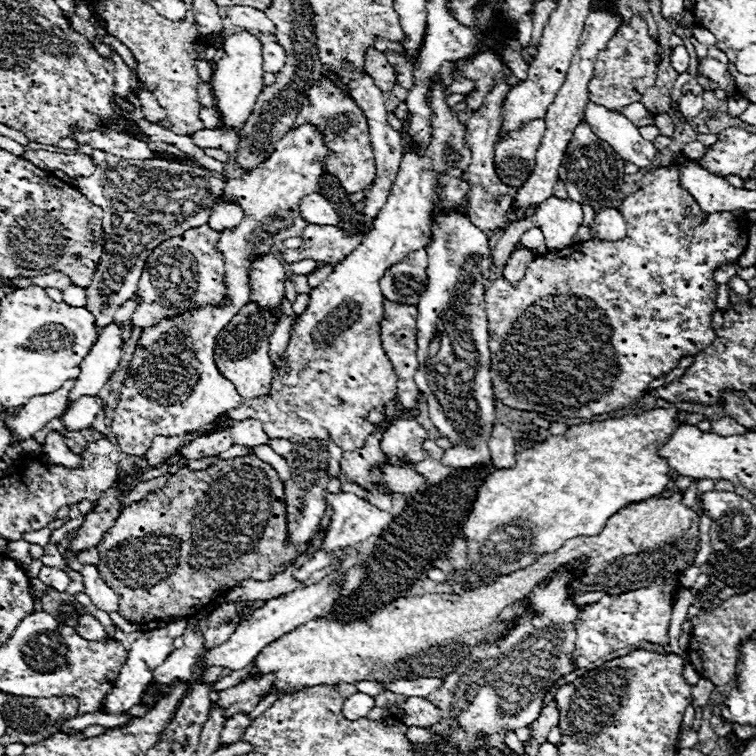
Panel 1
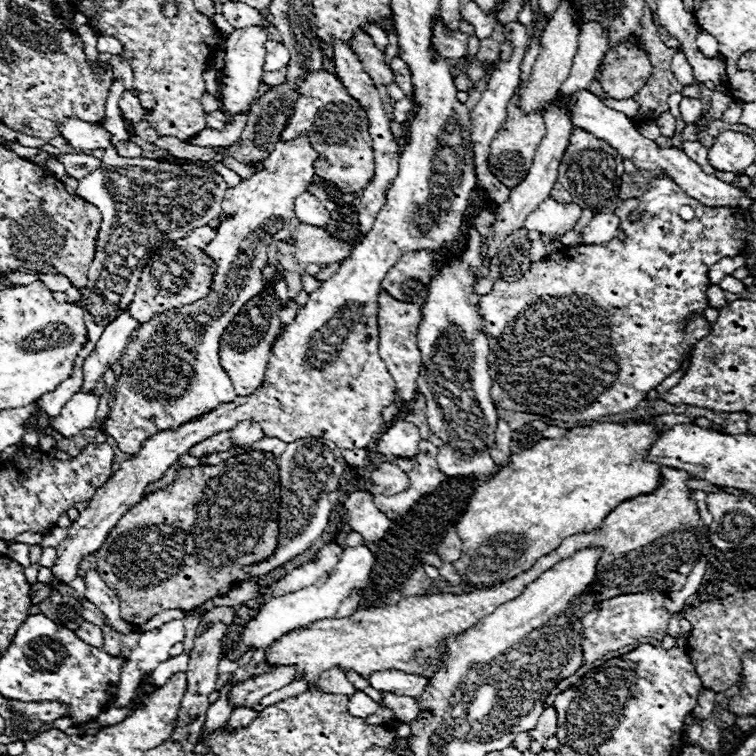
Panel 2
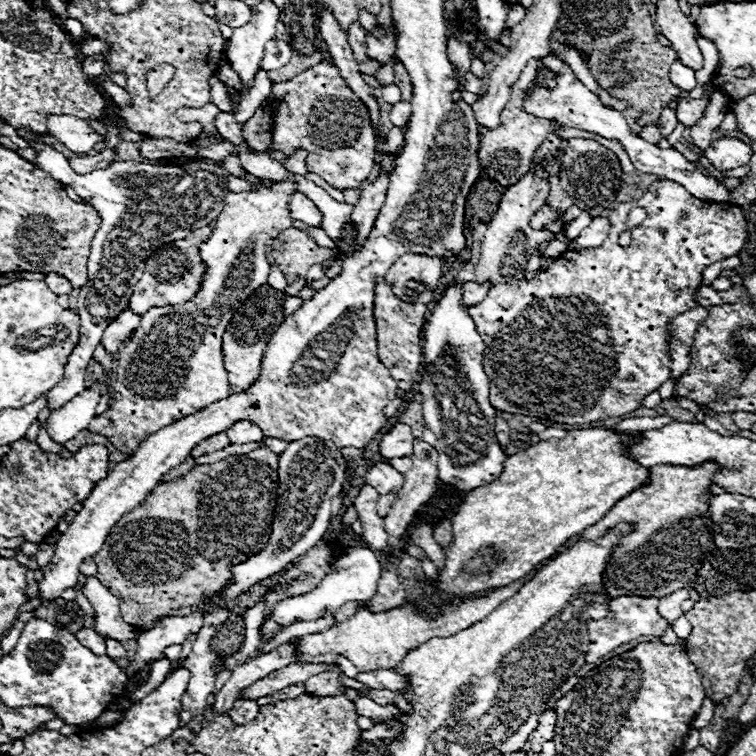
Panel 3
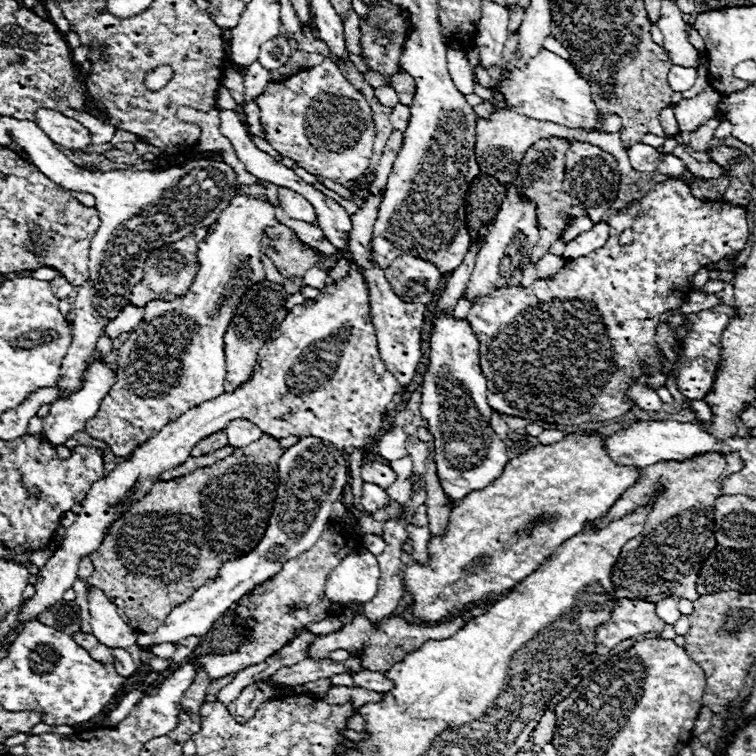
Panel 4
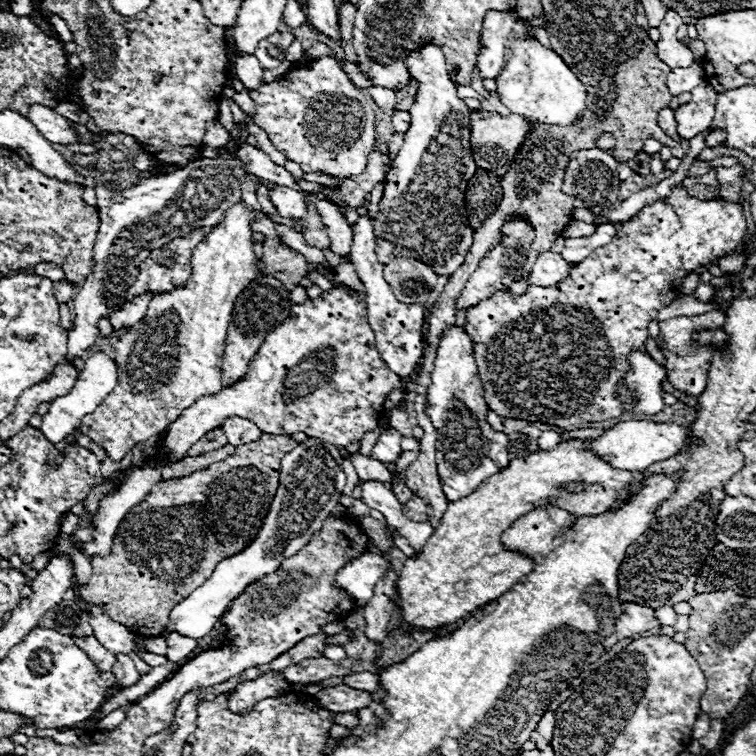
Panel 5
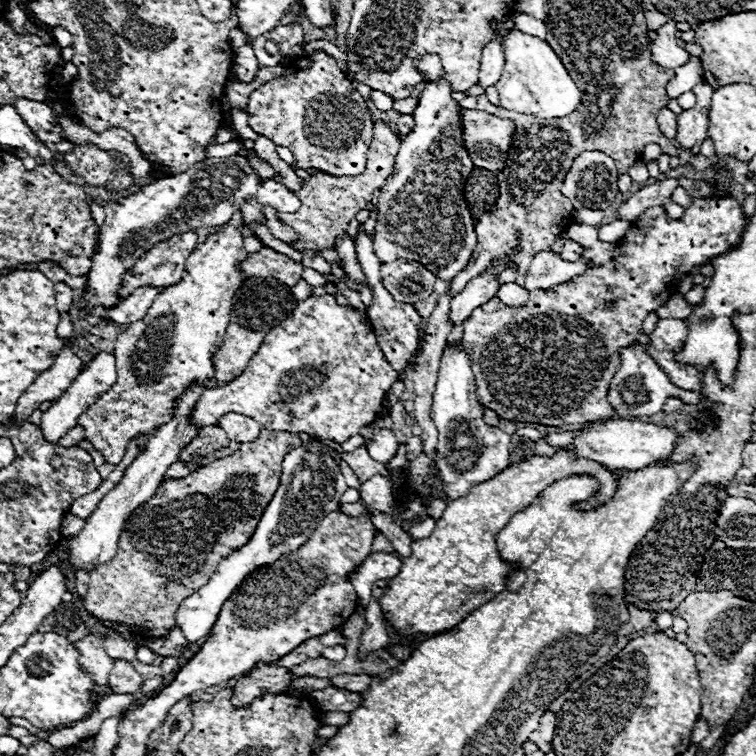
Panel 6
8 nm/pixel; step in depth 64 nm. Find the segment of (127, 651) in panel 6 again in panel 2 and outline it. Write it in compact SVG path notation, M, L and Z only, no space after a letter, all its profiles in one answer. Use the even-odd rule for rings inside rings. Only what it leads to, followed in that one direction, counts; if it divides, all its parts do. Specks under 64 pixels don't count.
M94 570L86 572L84 582L86 582L86 594L84 596L106 616L106 620L104 620L106 626L110 626L118 634L134 632L132 624L124 622L122 616L120 616L120 600L118 600L118 596L102 582L102 578Z

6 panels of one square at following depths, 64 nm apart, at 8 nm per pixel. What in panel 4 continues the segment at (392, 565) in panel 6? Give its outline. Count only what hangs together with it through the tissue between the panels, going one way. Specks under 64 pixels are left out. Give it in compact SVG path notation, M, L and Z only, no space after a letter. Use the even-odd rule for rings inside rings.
M368 550L350 554L340 562L338 568L332 570L326 582L326 596L332 602L364 604L374 598L378 578L380 566L374 554L370 554Z

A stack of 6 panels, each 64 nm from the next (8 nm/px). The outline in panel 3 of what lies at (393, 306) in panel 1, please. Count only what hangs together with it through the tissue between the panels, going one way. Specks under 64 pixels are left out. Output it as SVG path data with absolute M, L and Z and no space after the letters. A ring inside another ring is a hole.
M384 278L376 280L374 288L374 318L376 318L376 330L378 330L378 354L382 362L388 366L392 378L398 382L398 388L402 392L412 392L412 386L416 382L420 364L422 364L422 348L420 348L420 332L424 326L424 304L406 304L400 298L396 298L390 290L390 284L384 282Z

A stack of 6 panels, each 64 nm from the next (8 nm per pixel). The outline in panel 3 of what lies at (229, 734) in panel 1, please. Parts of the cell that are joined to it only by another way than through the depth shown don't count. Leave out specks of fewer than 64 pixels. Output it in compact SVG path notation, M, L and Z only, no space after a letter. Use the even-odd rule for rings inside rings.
M238 698L228 714L230 714L230 718L234 718L236 724L246 724L246 722L252 722L252 718L258 714L258 704L256 704L256 700Z

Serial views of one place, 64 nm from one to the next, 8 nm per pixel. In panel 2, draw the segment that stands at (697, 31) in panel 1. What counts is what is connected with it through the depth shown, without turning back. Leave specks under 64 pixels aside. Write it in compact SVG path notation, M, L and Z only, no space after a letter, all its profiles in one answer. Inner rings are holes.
M700 30L696 37L696 44L699 50L708 58L719 55L719 44L717 40L704 30Z

